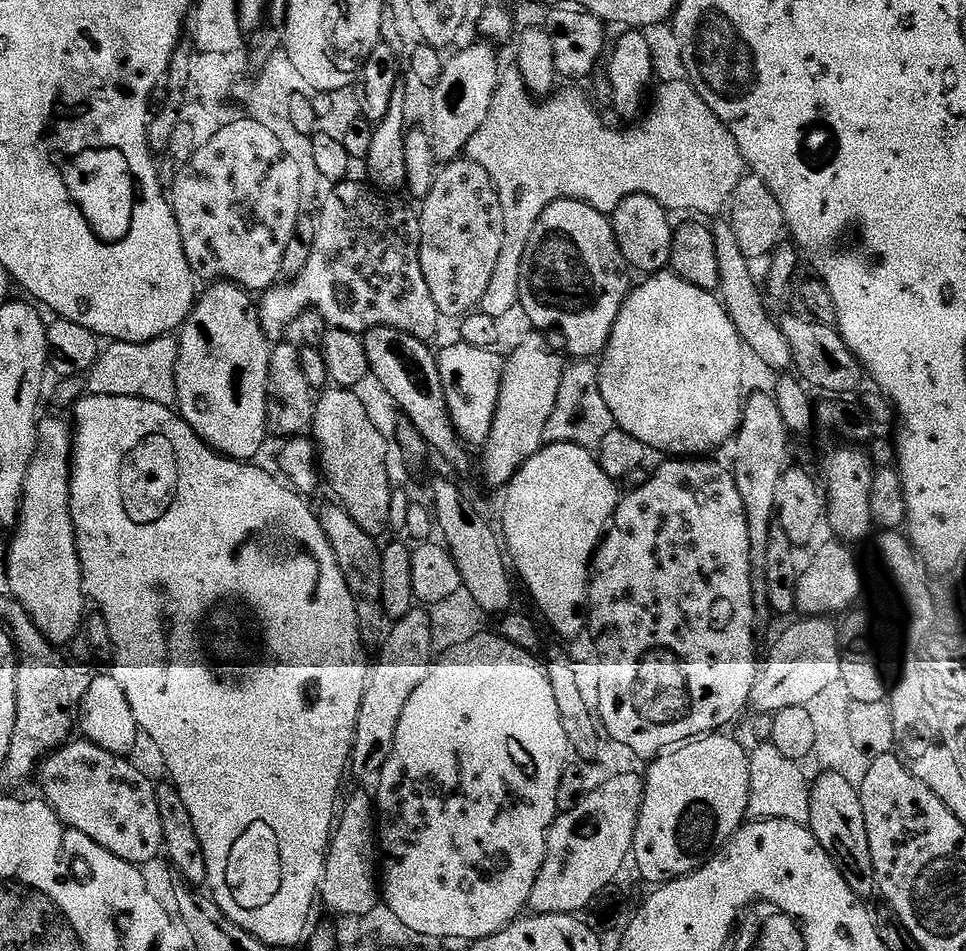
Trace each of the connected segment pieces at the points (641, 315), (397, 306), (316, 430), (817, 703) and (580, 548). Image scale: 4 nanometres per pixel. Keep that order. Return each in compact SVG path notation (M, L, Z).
M671 270L657 272L641 280L644 281L641 284L639 281L629 291L626 302L614 322L610 338L606 341L603 353L598 360L602 398L606 398L606 406L610 406L610 414L614 414L616 427L622 429L626 434L638 438L638 442L646 442L646 446L654 446L660 453L671 454L676 458L696 458L701 454L712 454L715 448L722 447L727 440L728 444L740 428L742 397L745 395L743 384L746 347L744 341L741 340L730 314L716 292L702 290L698 286L686 282Z
M340 182L335 185L336 188L324 200L324 205L320 208L320 221L315 221L314 235L310 241L308 250L308 257L306 258L306 266L291 282L277 282L267 289L259 297L258 311L260 313L260 325L264 331L265 336L269 341L276 342L281 339L280 336L284 332L284 327L287 324L295 325L304 309L316 309L320 312L322 318L328 326L333 328L342 328L348 332L363 334L369 328L376 327L377 324L385 324L391 328L398 330L406 330L406 334L410 334L414 338L423 340L425 342L431 341L431 336L435 334L440 328L442 317L438 306L434 306L434 294L430 294L430 286L426 286L426 274L422 274L422 262L420 261L420 218L417 209L414 207L407 208L400 200L394 200L391 195L385 194L376 188L369 186L367 183L362 184L348 184L349 182Z
M332 386L321 391L316 400L316 411L312 414L310 432L318 449L319 467L327 483L328 480L332 483L344 511L362 526L362 530L373 534L384 532L394 491L386 468L388 442L371 422L360 396L347 387Z
M833 678L826 682L818 692L814 692L805 703L810 710L815 728L815 757L824 764L827 771L836 772L846 782L859 787L866 780L875 757L868 749L860 748L852 736L850 713L853 710L853 700L850 700L850 688L841 678Z
M548 444L516 471L516 477L502 492L502 503L510 509L505 532L502 532L507 555L515 573L524 579L549 624L568 642L581 633L584 602L588 599L590 587L590 569L618 507L616 488L617 481L605 474L599 459L589 449L579 448L576 444Z

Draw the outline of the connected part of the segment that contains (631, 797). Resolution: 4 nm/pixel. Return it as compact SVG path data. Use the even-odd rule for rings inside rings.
M620 772L617 776L609 778L605 784L597 783L590 792L580 797L577 803L568 812L560 812L556 821L552 824L552 829L548 831L548 856L544 859L542 870L538 874L538 878L534 882L534 890L528 899L528 908L533 913L541 916L566 916L569 914L580 914L591 905L592 901L597 899L605 891L604 887L619 874L624 868L624 863L629 863L630 857L633 855L632 843L636 837L636 823L640 817L640 807L644 801L644 776L636 772Z

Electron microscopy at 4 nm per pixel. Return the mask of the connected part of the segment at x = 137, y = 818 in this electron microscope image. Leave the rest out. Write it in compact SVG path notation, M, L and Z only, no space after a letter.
M72 738L44 757L38 769L39 776L40 788L44 791L43 799L69 828L86 834L86 838L98 842L107 852L122 858L128 864L145 866L156 855L161 855L164 835L162 818L158 814L157 785L147 776L143 776L134 767L131 759L115 752L107 752L102 746L83 738Z

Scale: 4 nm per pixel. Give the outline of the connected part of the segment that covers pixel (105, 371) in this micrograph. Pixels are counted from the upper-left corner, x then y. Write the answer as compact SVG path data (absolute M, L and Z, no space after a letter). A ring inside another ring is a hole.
M172 334L147 340L145 344L109 343L87 373L87 391L93 396L141 396L156 404L175 405L179 353L180 345Z

